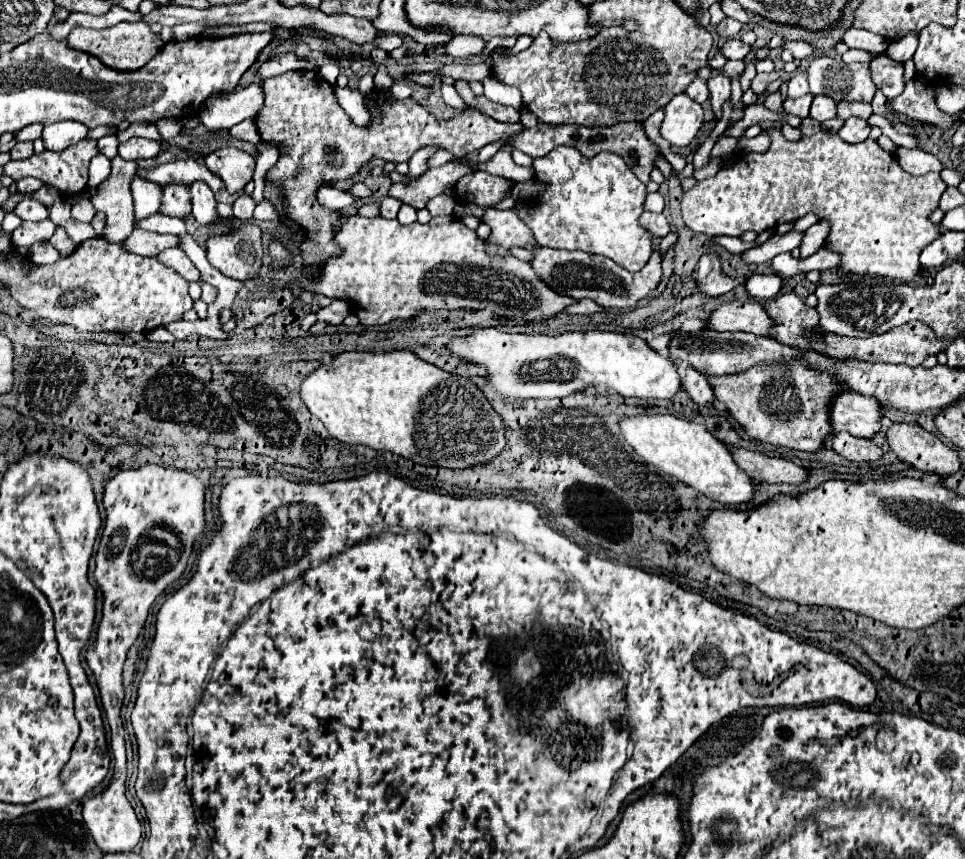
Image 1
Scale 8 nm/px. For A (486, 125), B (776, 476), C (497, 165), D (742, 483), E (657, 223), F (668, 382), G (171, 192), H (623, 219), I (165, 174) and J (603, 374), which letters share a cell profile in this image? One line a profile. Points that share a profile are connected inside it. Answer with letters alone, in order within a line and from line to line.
A
B
C
D
E
F J
G
H
I

